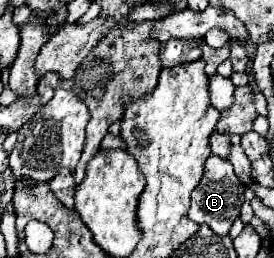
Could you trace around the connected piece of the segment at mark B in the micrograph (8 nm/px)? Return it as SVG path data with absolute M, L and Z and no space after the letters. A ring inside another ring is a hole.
M211 155L205 163L203 179L191 195L189 219L195 221L195 223L207 223L207 225L211 225L211 229L215 229L215 233L223 235L223 233L229 233L229 227L231 227L233 219L239 215L241 203L243 203L243 187L239 183L231 163L227 159Z

